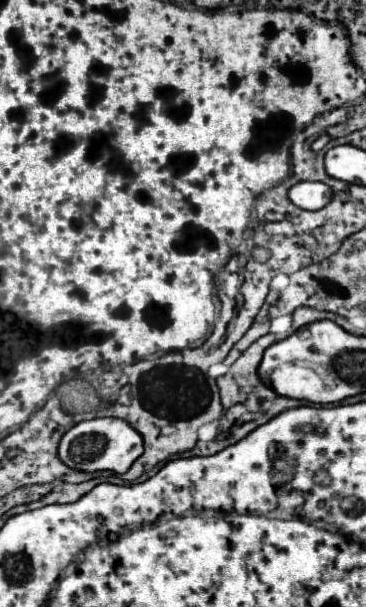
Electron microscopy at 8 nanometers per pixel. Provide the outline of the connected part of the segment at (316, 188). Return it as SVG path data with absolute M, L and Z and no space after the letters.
M298 182L288 190L292 204L304 210L320 210L332 200L332 188L324 182Z

